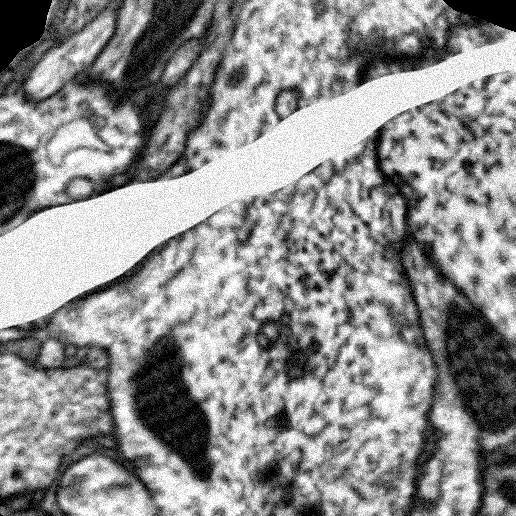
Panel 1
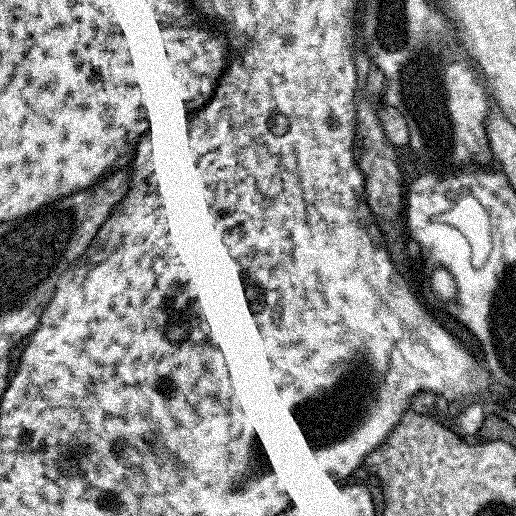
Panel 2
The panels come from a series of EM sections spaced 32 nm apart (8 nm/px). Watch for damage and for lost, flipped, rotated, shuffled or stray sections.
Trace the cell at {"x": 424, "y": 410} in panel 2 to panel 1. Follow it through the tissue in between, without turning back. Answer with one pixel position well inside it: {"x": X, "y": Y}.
{"x": 96, "y": 358}

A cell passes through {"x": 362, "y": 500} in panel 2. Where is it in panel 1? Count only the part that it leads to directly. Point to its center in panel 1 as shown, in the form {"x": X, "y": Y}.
{"x": 100, "y": 496}

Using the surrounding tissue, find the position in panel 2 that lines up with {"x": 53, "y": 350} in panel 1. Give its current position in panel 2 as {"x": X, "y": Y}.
{"x": 469, "y": 418}

